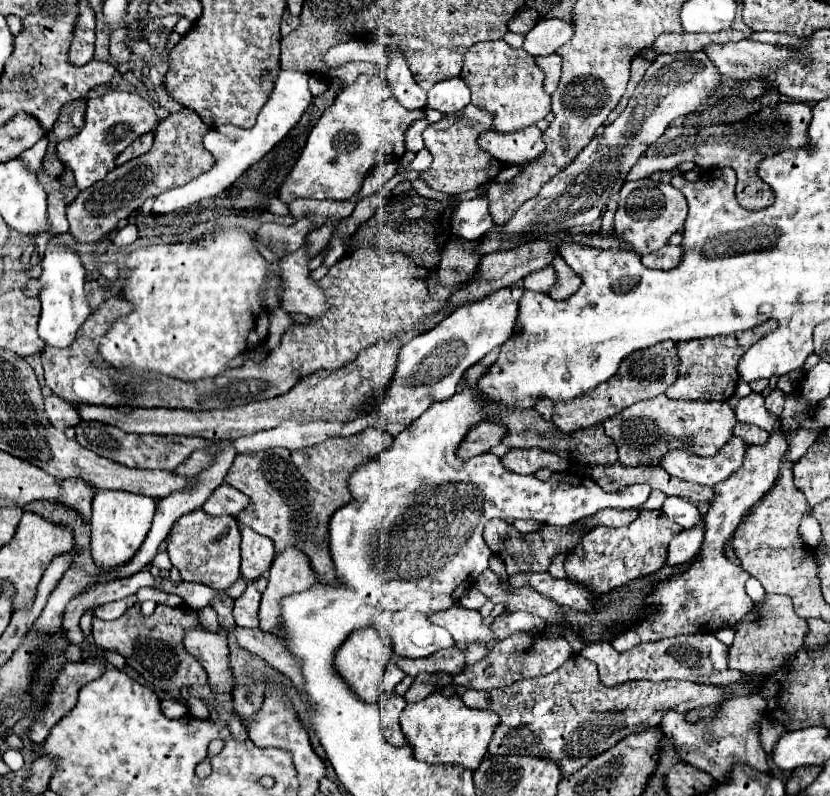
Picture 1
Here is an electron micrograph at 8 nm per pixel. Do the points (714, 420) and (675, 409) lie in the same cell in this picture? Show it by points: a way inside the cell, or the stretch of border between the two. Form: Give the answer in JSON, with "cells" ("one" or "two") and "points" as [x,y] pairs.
{"cells":"one","points":[[698,409]]}

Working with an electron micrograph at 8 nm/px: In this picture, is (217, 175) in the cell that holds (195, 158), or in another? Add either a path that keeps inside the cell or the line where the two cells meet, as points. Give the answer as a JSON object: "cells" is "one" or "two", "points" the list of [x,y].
{"cells":"two","points":[[170,189],[187,184],[190,180],[210,170],[214,165],[214,157],[204,148],[202,142],[203,137],[210,131],[210,127]]}

